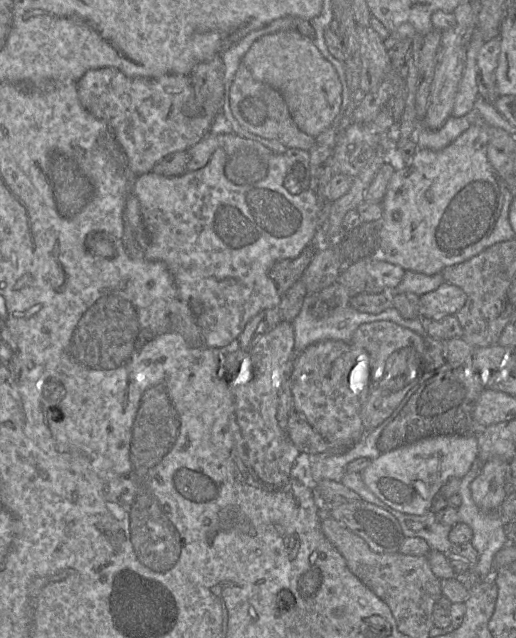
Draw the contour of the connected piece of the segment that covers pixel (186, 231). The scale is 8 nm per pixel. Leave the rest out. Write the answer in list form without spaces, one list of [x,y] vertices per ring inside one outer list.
[[[216,149],[209,162],[195,171],[187,171],[181,175],[165,177],[154,172],[148,172],[137,176],[133,192],[137,197],[143,222],[149,237],[149,244],[144,256],[150,261],[161,261],[166,264],[176,284],[181,300],[190,308],[197,325],[199,326],[204,344],[211,348],[223,348],[237,339],[246,324],[259,312],[265,309],[278,308],[281,303],[281,295],[276,283],[269,277],[268,269],[278,260],[294,259],[309,245],[312,244],[318,221],[318,198],[309,188],[300,194],[293,195],[284,187],[284,179],[287,174],[287,161],[283,154],[273,154],[269,159],[268,169],[264,176],[239,176],[237,174],[226,175],[226,155],[223,149]]]

